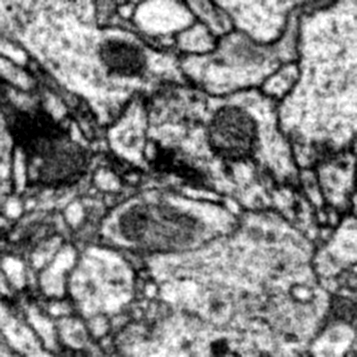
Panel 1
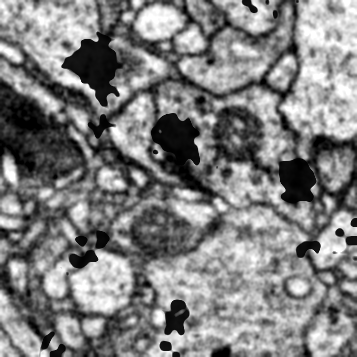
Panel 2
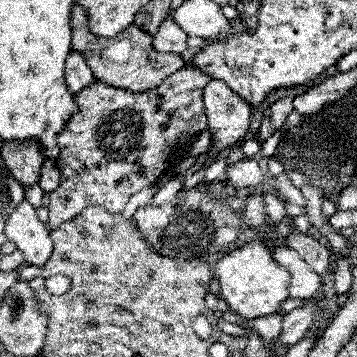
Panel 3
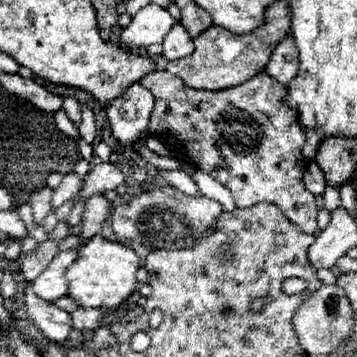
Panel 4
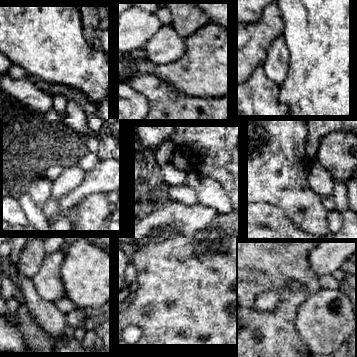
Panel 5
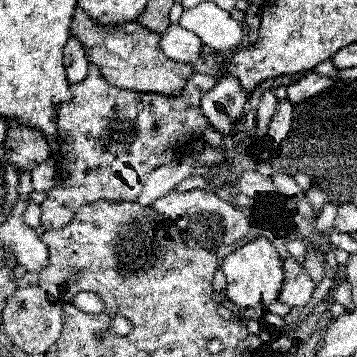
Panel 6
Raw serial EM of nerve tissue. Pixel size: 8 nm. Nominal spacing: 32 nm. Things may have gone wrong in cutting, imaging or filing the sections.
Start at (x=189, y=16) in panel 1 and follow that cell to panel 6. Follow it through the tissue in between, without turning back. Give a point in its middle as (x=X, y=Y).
(x=215, y=29)

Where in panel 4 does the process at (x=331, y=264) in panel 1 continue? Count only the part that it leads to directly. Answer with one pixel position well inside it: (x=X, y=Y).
(x=341, y=236)

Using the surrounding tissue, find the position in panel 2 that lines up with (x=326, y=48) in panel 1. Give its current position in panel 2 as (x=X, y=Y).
(x=324, y=36)

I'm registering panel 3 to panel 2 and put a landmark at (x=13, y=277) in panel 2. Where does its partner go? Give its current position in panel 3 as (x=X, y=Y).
(x=346, y=273)

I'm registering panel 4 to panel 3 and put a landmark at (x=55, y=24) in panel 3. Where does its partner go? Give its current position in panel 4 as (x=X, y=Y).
(x=313, y=11)

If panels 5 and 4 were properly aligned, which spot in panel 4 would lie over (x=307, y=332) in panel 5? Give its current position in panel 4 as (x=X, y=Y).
(x=303, y=332)

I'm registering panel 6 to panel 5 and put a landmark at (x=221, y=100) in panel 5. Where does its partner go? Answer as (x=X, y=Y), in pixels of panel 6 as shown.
(x=130, y=93)

